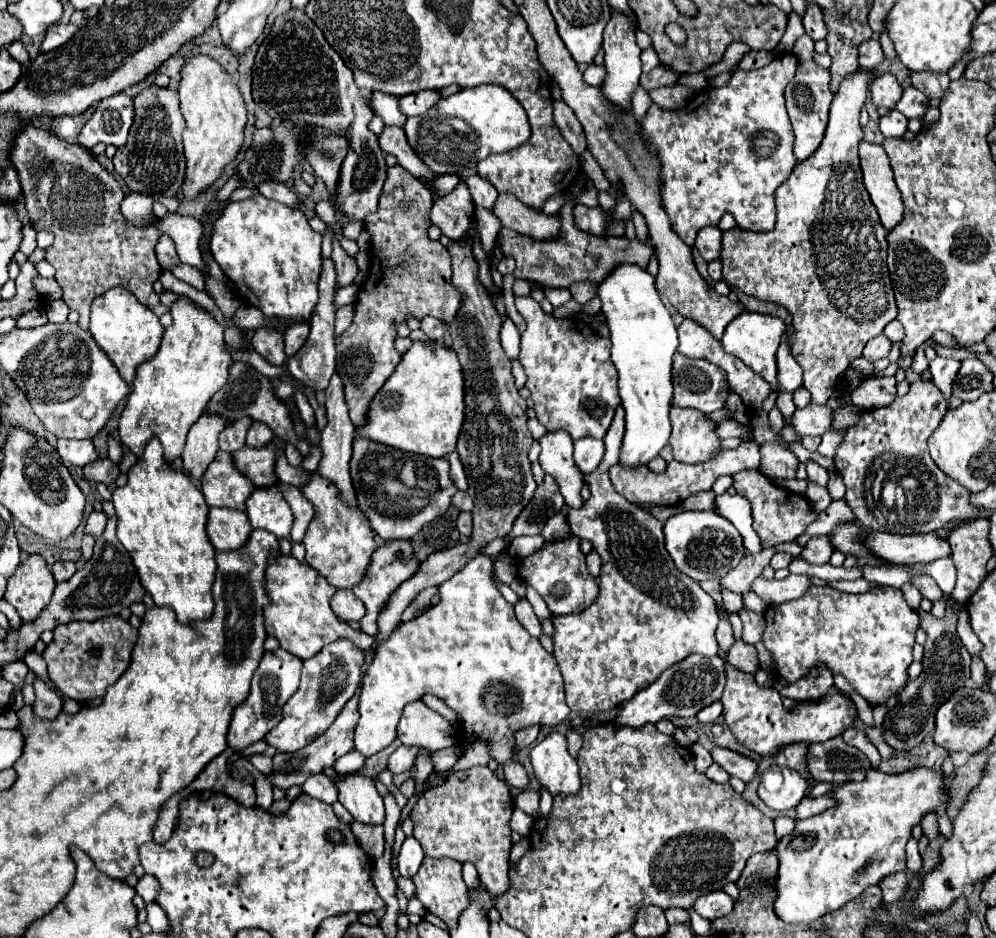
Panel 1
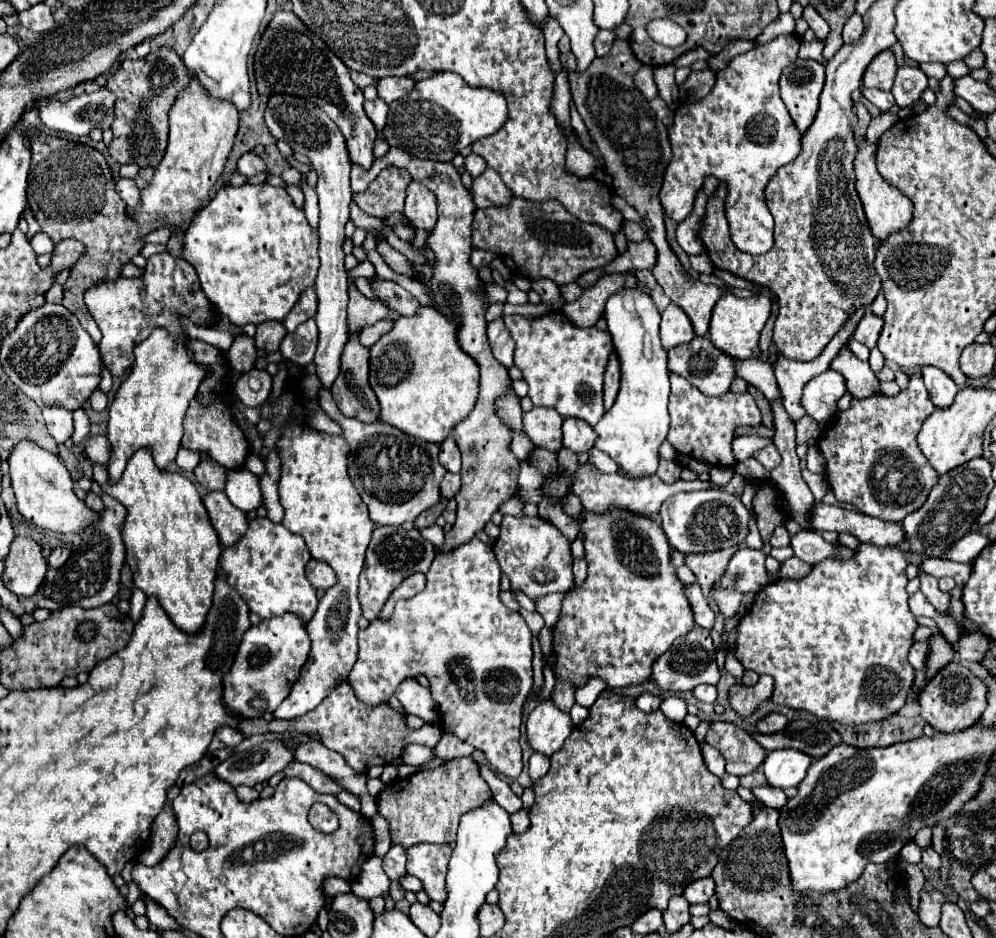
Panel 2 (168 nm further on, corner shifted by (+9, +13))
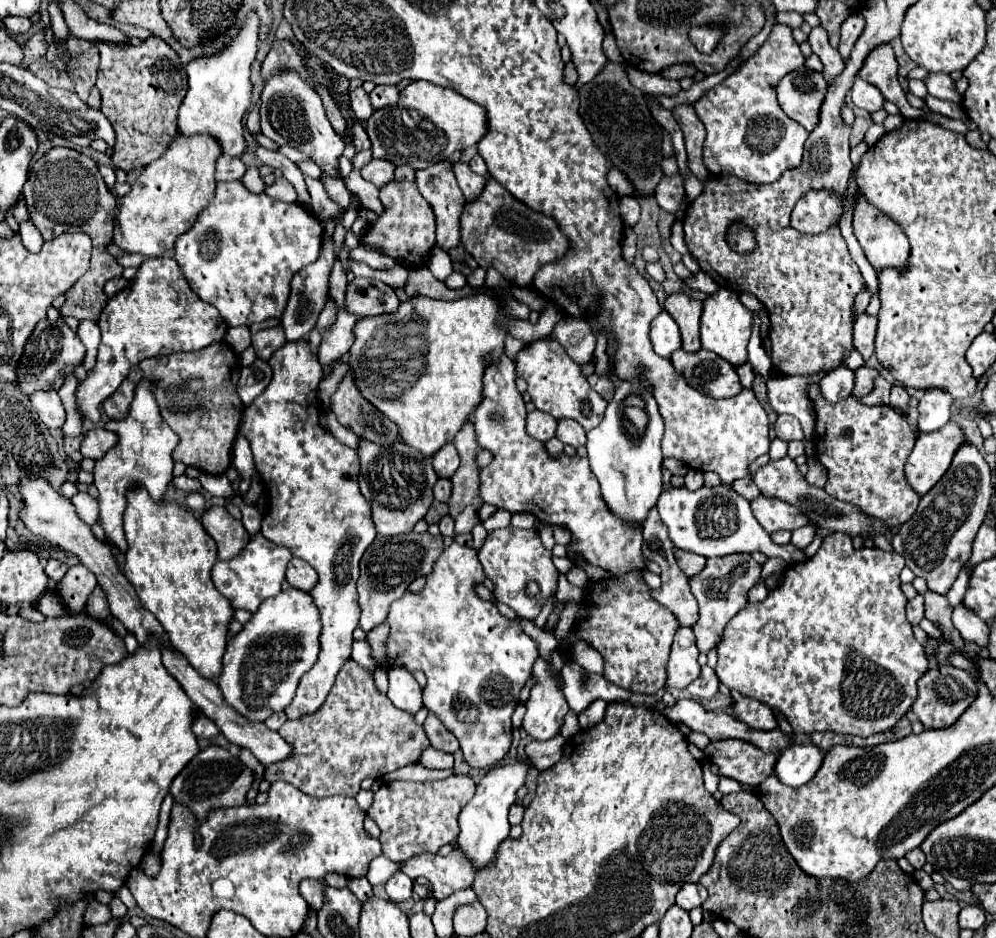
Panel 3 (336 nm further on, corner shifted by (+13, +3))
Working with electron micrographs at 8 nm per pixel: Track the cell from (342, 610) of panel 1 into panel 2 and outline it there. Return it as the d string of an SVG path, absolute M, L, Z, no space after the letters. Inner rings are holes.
M311 559L311 563L307 565L307 579L311 581L311 585L315 589L331 589L337 585L337 577L333 573L333 569L329 569L325 563Z

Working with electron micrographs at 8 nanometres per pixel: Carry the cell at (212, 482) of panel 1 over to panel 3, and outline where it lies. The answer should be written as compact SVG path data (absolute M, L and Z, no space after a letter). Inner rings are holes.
M187 475L173 477L173 485L175 485L177 489L183 489L183 491L187 491L187 493L191 493L191 491L201 491L201 485L199 485L199 481L197 481L197 479L191 479L191 477L187 477Z

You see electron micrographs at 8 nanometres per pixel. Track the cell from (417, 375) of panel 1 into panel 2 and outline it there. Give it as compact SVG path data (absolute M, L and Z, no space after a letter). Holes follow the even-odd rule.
M421 307L421 311L413 317L399 317L395 327L371 347L371 387L379 399L379 419L383 423L439 445L445 437L449 437L451 429L469 415L479 393L479 367L461 351L455 331L455 325L441 319L441 313L435 307Z

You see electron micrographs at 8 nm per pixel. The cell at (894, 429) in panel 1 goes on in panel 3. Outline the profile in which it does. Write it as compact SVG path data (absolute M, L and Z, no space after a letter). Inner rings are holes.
M809 385L807 393L817 415L817 457L829 477L825 491L841 501L855 503L873 517L883 519L889 527L899 527L909 521L919 505L919 497L909 489L903 471L915 445L907 417L889 405L865 405L853 395L839 403L829 403L819 397L819 385Z

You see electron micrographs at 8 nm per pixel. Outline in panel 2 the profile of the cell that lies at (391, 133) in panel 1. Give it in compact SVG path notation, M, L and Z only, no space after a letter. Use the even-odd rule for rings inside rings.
M379 97L375 101L365 101L365 113L373 121L377 133L381 133L387 125L387 103Z

